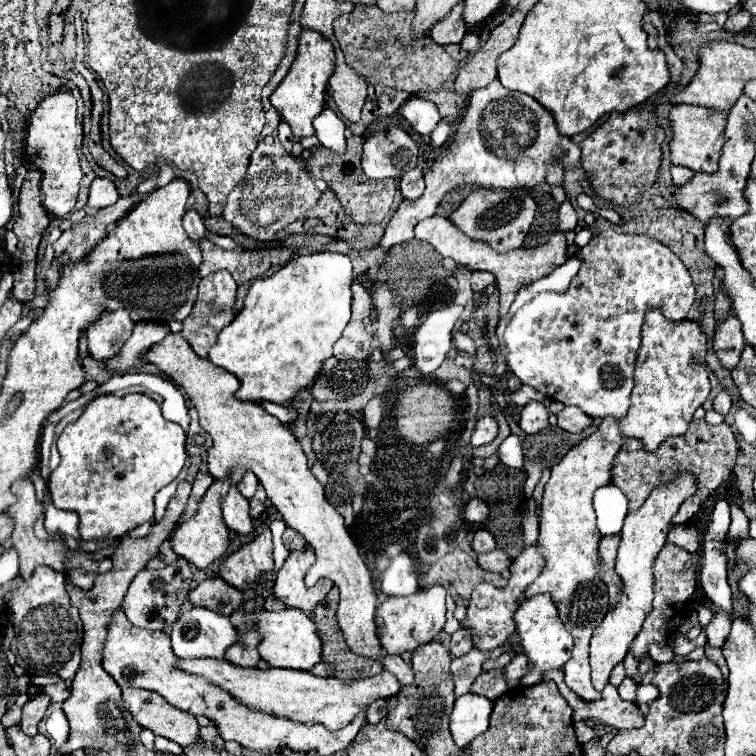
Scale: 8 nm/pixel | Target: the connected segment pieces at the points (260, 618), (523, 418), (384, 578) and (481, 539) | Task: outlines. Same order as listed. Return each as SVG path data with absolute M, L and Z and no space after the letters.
M284 608L280 612L268 612L268 610L256 610L256 626L254 630L262 636L262 642L258 644L260 656L276 668L294 668L294 670L310 670L314 664L320 662L322 642L316 634L316 626L306 612L300 608Z
M528 402L520 410L520 428L526 434L536 434L548 426L548 410L540 402Z
M400 552L392 558L380 576L380 590L386 596L410 596L418 592L418 572L408 552Z
M478 530L474 534L474 540L472 540L472 550L474 552L490 552L494 548L496 548L494 536L488 530Z

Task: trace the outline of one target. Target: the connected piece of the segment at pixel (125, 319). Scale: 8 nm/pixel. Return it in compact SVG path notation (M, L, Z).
M126 310L104 312L104 316L100 316L100 320L86 330L90 356L102 362L118 354L118 350L132 332L132 326L134 322L130 320L130 314Z

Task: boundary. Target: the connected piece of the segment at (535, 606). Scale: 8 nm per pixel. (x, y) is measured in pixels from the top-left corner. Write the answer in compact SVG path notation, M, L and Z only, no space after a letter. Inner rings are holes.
M548 594L522 600L522 604L518 606L518 610L514 614L514 622L516 622L516 632L520 638L522 652L528 658L528 670L526 670L524 678L520 680L522 686L534 686L544 680L546 672L564 668L564 664L572 656L572 636L566 632L564 624L560 622L558 610Z

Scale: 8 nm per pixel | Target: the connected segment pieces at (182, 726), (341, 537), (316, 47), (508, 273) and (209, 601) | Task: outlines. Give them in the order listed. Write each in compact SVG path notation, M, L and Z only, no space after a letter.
M128 688L122 690L122 700L138 726L152 730L156 736L164 736L180 746L200 740L196 718L168 704L158 692Z
M170 332L162 342L150 348L148 358L166 376L170 376L174 384L182 386L192 406L200 414L200 426L212 436L212 448L208 450L208 472L216 480L226 480L224 476L230 476L228 496L222 498L222 512L228 528L238 534L252 532L248 500L240 496L240 490L236 488L240 482L240 470L252 470L260 484L264 484L270 502L282 514L286 526L300 532L316 552L316 562L306 572L304 582L310 584L320 578L330 578L338 586L340 602L336 614L348 648L354 654L380 660L384 670L392 672L402 686L412 684L414 672L410 664L406 664L400 656L390 656L380 644L380 636L376 634L374 624L378 596L372 584L372 572L360 555L359 546L350 538L342 514L336 512L324 498L324 486L310 472L306 454L302 452L296 436L282 422L278 422L278 418L270 416L260 404L238 400L234 394L240 386L240 380L234 374L214 366L210 360L196 356L180 334Z
M302 30L300 44L298 44L298 56L296 56L288 76L284 78L284 82L280 82L280 86L270 96L272 106L278 110L282 120L288 122L288 126L292 128L292 134L296 138L314 136L312 120L324 110L328 80L334 72L334 60L336 60L336 56L334 56L334 46L330 40L326 40L318 32Z
M566 196L566 200L560 206L560 214L558 214L558 230L552 234L552 238L536 248L518 248L518 250L510 250L506 254L498 254L494 248L490 248L486 242L478 242L478 240L468 240L468 236L454 226L448 218L444 216L432 216L426 218L422 222L416 224L414 232L418 240L430 242L442 256L452 258L456 264L460 266L468 266L470 270L488 270L494 274L498 286L502 286L502 296L500 296L500 316L504 316L510 308L510 304L514 302L518 290L542 276L548 276L554 268L558 268L560 264L564 264L568 260L568 244L566 244L566 234L572 232L576 228L578 220L576 220L576 210L570 204L570 198Z
M220 576L202 580L188 594L188 598L192 604L206 604L206 608L212 608L214 612L220 612L224 616L230 616L234 610L238 610L244 604L244 592L232 588Z

